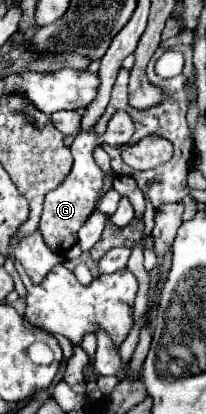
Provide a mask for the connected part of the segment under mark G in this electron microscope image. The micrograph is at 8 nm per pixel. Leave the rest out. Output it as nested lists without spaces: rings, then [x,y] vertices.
[[[93,127],[87,129],[87,133],[77,135],[73,145],[71,145],[71,151],[73,151],[73,157],[75,157],[71,173],[65,177],[65,181],[55,191],[49,191],[45,195],[39,231],[43,233],[45,243],[57,253],[65,253],[67,249],[71,249],[77,243],[79,227],[87,221],[87,217],[95,209],[97,195],[103,187],[103,171],[97,167],[97,163],[93,159],[93,151],[99,145],[103,145],[103,139],[93,131]]]

